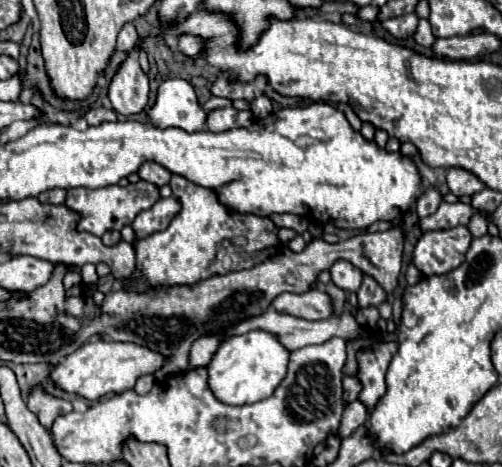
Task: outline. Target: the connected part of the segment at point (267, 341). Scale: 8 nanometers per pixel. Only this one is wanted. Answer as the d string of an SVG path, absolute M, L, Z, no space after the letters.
M252 330L246 334L230 336L220 344L220 348L210 360L208 386L212 388L212 394L224 404L254 404L272 396L272 392L278 388L278 384L286 376L288 358L290 350L272 332Z

